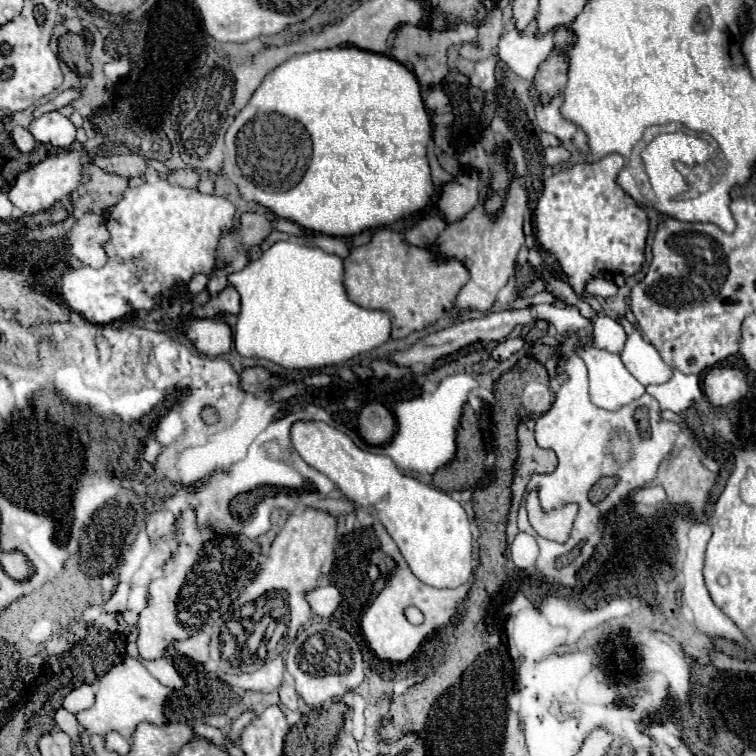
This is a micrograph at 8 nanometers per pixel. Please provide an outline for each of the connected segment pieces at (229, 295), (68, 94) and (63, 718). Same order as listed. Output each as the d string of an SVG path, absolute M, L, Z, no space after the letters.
M226 285L218 297L209 300L203 306L194 306L192 302L184 303L186 313L194 313L196 317L216 317L216 315L238 315L240 312L240 297L232 285Z
M78 87L66 89L66 91L62 91L62 93L58 93L58 95L56 95L52 101L48 101L48 103L40 105L38 109L34 109L34 117L40 117L42 113L46 113L46 111L52 111L52 109L62 109L64 105L72 103L74 99L78 99L80 95L82 95L82 91L80 91Z
M60 707L60 709L56 711L54 719L56 719L56 725L58 725L66 735L70 735L72 739L78 737L78 723L76 723L76 719L74 719L74 715L72 715L70 711L66 711L64 707Z

